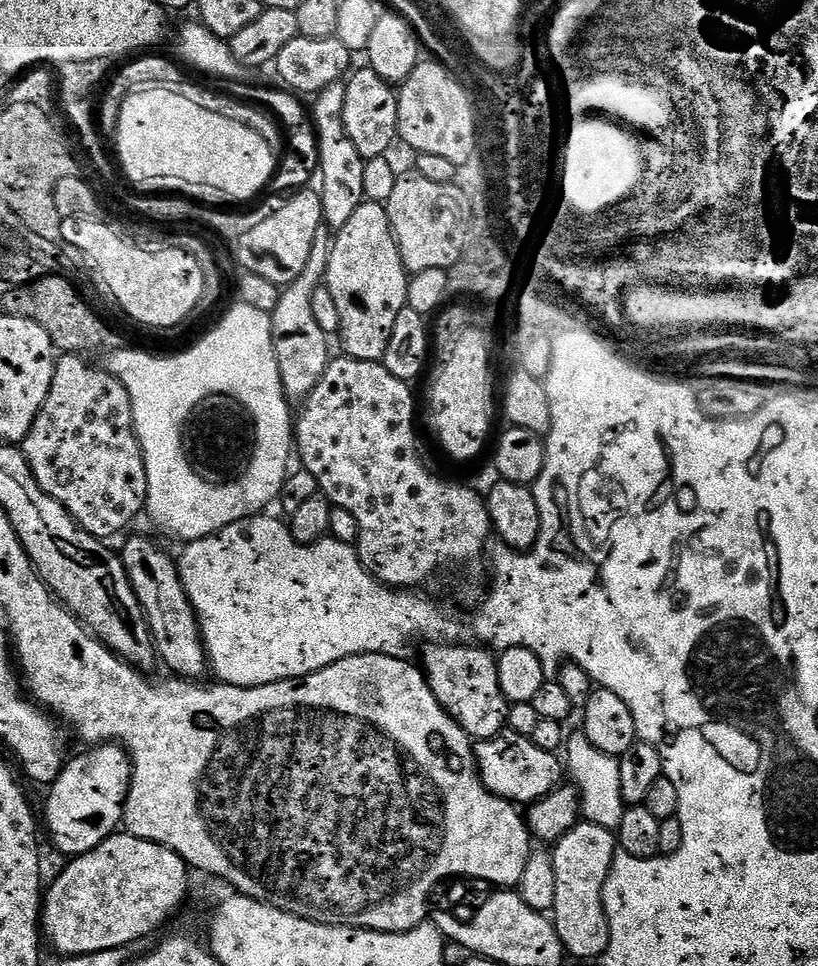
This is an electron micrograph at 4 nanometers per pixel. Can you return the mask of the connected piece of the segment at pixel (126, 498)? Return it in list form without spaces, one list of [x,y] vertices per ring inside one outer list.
[[[64,354],[57,359],[50,394],[46,394],[46,402],[42,406],[30,434],[22,442],[22,451],[25,458],[28,459],[28,465],[38,486],[42,486],[42,490],[46,490],[46,494],[50,494],[50,498],[62,502],[64,509],[76,520],[78,527],[86,530],[86,534],[90,534],[95,540],[108,542],[111,541],[111,536],[118,535],[139,512],[141,515],[145,511],[148,502],[146,466],[144,465],[144,451],[140,449],[140,439],[136,436],[136,429],[132,427],[132,403],[126,386],[122,386],[122,382],[118,382],[118,378],[114,378],[103,367],[95,368],[94,365],[87,364],[84,360],[87,359],[80,354]]]

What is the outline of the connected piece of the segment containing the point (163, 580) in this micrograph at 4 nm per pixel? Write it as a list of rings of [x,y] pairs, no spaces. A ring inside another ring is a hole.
[[[144,536],[130,537],[124,549],[119,549],[118,555],[130,578],[130,586],[148,619],[159,663],[165,664],[172,671],[169,673],[173,677],[199,681],[203,677],[200,675],[207,673],[210,665],[196,611],[190,598],[184,595],[177,561],[173,557],[171,560],[154,541]]]

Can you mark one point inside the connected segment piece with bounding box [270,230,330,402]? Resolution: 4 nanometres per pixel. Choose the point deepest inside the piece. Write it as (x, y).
(301, 346)

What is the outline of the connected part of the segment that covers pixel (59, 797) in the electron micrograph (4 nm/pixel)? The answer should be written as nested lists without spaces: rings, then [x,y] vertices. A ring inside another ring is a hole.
[[[115,742],[97,744],[84,751],[88,752],[82,753],[81,756],[73,755],[65,763],[58,778],[47,789],[48,801],[44,804],[43,827],[44,824],[48,827],[48,836],[52,839],[53,846],[64,855],[64,858],[75,858],[94,850],[121,827],[124,803],[128,800],[128,791],[132,785],[132,760],[119,744]]]

